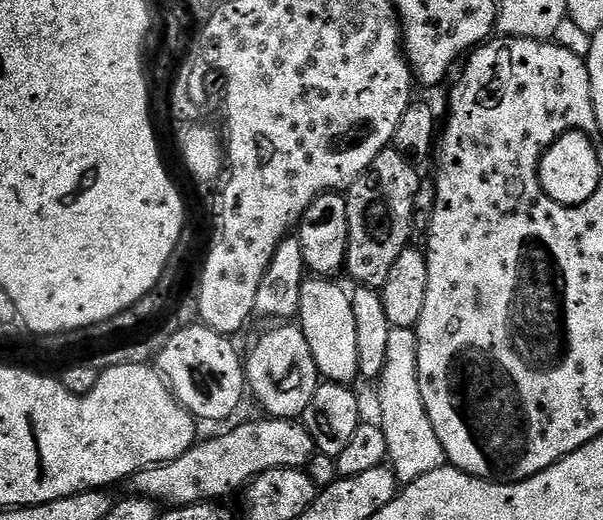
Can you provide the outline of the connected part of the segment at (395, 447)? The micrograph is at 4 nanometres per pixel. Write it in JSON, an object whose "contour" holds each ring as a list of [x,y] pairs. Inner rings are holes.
{"contour":[[[391,328],[388,335],[388,356],[384,371],[376,382],[378,388],[378,417],[384,439],[388,439],[388,465],[403,486],[408,486],[420,475],[443,468],[447,464],[446,452],[440,438],[428,419],[424,399],[420,395],[418,378],[418,334],[414,329]]]}

